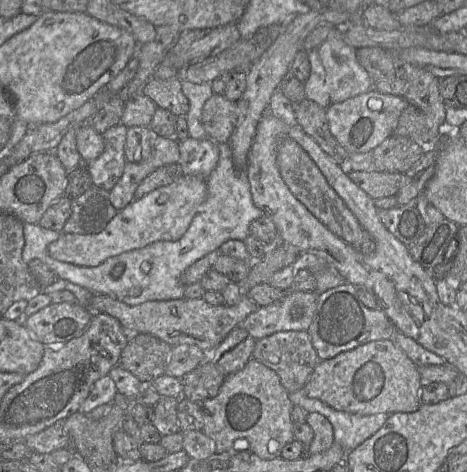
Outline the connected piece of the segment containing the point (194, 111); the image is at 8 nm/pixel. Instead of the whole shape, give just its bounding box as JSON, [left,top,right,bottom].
[182,81,213,139]

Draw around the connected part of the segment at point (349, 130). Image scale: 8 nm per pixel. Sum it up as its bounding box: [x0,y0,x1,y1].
[327,89,409,153]

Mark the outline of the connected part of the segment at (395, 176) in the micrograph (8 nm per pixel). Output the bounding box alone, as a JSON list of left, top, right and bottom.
[349,170,403,198]

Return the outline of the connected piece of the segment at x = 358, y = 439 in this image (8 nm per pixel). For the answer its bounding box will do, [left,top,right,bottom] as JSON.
[288,388,390,453]

